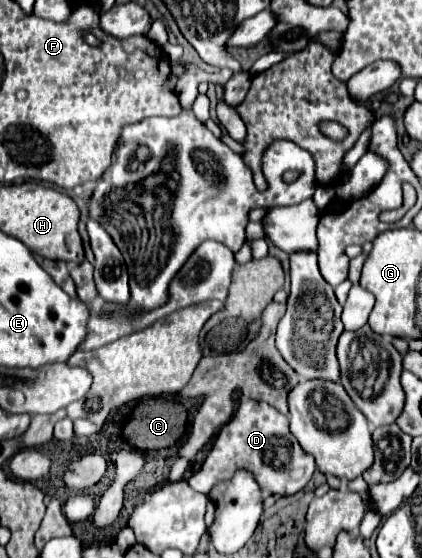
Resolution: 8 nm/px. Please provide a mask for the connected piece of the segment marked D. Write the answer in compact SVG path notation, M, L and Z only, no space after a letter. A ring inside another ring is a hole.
M247 400L241 402L233 412L231 420L221 426L201 470L189 476L187 482L193 490L207 494L217 480L227 480L229 476L233 476L237 468L245 468L253 472L255 480L261 484L261 488L267 494L285 496L305 488L305 484L311 480L311 474L315 470L315 460L311 454L307 454L301 448L297 438L289 432L287 416L279 414L275 408L271 408L265 402Z

